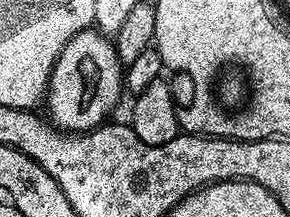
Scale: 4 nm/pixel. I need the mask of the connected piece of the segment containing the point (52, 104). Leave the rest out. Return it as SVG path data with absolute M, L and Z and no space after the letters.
M95 28L78 32L62 48L58 60L52 63L52 75L48 78L46 91L47 117L57 130L87 132L96 126L105 125L108 113L116 106L124 85L125 67L116 54L111 37Z

